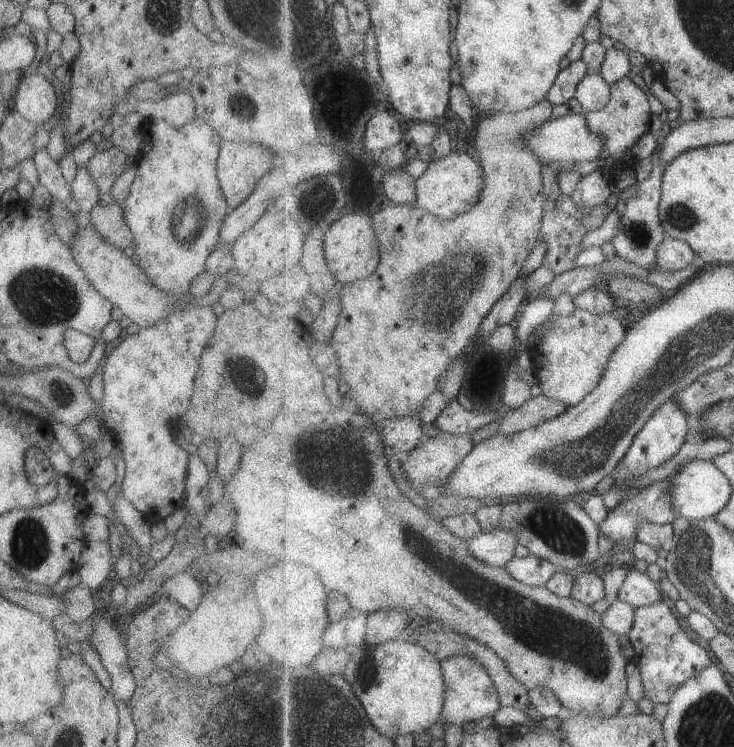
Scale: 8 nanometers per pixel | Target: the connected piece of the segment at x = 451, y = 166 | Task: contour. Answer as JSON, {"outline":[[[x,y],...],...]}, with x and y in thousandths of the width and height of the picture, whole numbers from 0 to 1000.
{"outline":[[[616,202],[599,213],[586,214],[583,217],[580,229],[568,240],[568,268],[563,274],[582,281],[584,286],[594,288],[595,292],[601,292],[601,295],[614,295],[647,278],[647,276],[655,270],[659,260],[661,225],[655,222],[654,214],[639,209],[634,202]]]}

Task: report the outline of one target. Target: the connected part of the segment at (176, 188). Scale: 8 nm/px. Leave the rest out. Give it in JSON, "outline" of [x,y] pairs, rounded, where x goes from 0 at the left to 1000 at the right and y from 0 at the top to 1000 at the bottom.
{"outline":[[[271,157],[257,161],[249,171],[238,173],[225,161],[195,161],[189,170],[192,187],[185,212],[184,238],[165,276],[166,290],[181,313],[181,337],[189,345],[189,359],[211,386],[247,396],[256,394],[263,372],[279,361],[279,347],[297,328],[301,297],[311,276],[296,241],[296,207],[300,183]]]}

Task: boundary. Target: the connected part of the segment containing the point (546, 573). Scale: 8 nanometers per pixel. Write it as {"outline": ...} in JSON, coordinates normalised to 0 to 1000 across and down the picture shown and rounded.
{"outline":[[[725,740],[715,746],[699,746],[689,759],[699,774],[725,786],[743,786],[763,762],[753,752]]]}

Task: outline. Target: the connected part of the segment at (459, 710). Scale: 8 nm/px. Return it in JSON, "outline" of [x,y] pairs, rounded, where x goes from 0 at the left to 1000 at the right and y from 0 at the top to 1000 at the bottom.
{"outline":[[[614,878],[601,885],[606,908],[606,942],[598,968],[602,972],[623,969],[632,973],[638,967],[674,959],[684,945],[681,925],[661,892],[655,892],[643,878]]]}

